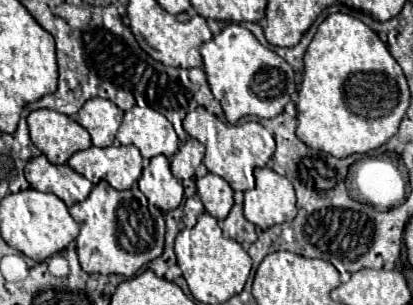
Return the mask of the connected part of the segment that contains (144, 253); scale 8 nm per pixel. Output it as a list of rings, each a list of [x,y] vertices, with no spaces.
[[[101,180],[97,186],[93,186],[87,200],[71,206],[69,212],[81,226],[81,232],[77,236],[77,254],[79,264],[87,274],[119,274],[131,278],[145,264],[163,254],[165,216],[159,208],[151,206],[143,194],[135,196],[133,190],[119,192]]]

